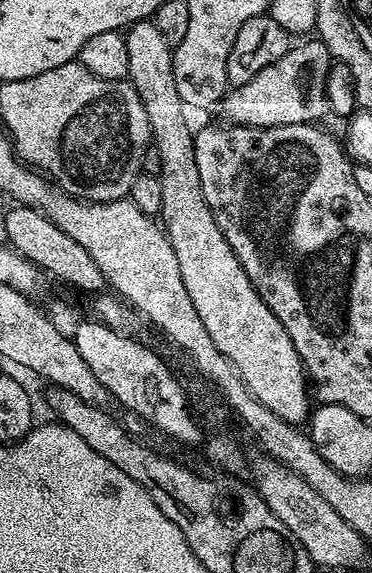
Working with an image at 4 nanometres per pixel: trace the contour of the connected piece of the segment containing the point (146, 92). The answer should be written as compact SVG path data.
M143 19L127 28L124 35L126 53L130 53L130 69L128 82L138 93L142 101L142 109L146 109L146 117L150 121L152 142L155 154L160 157L160 184L162 185L162 209L159 218L162 220L164 232L168 235L170 245L174 249L174 257L178 257L178 269L182 269L182 281L186 284L186 293L190 293L190 301L194 301L194 309L198 309L198 317L202 317L202 325L206 325L206 333L214 340L219 352L224 354L234 365L250 393L287 423L300 425L310 415L310 383L306 378L304 363L298 357L298 349L294 349L294 341L290 341L290 333L270 313L266 301L258 297L250 277L242 269L234 249L222 237L222 229L218 229L218 221L214 221L214 213L210 213L210 205L206 205L206 197L202 193L202 181L198 181L198 161L194 161L193 128L188 128L186 108L182 97L178 97L178 89L174 85L174 48L168 44L166 37L158 33L158 25L152 19Z

